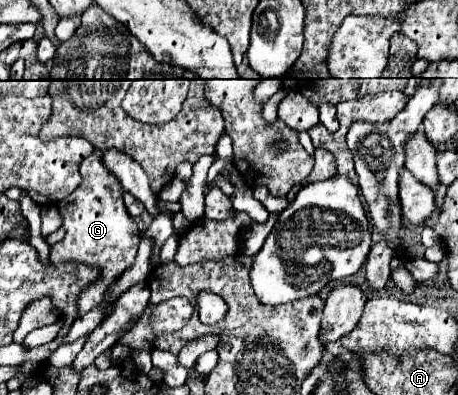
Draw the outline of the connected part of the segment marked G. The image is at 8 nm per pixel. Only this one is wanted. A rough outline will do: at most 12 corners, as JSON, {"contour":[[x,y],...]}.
{"contour":[[96,149],[56,203],[66,231],[50,261],[100,275],[76,299],[102,307],[134,265],[140,229]]}

